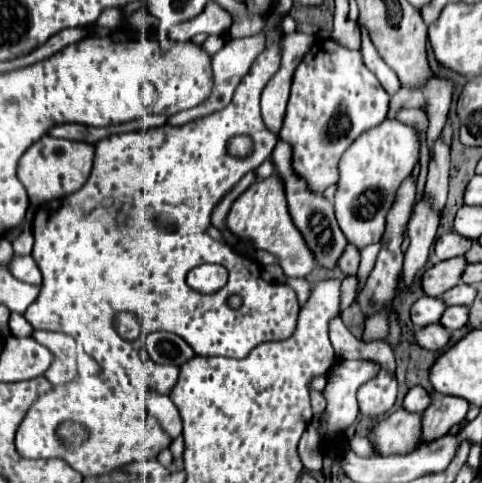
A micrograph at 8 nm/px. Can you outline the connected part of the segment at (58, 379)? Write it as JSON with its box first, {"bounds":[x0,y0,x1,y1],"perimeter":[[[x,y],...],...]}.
{"bounds":[32,331,76,385],"perimeter":[[[34,331],[32,337],[50,347],[54,353],[54,365],[44,373],[52,385],[64,385],[76,377],[76,343],[70,335],[52,331]]]}

